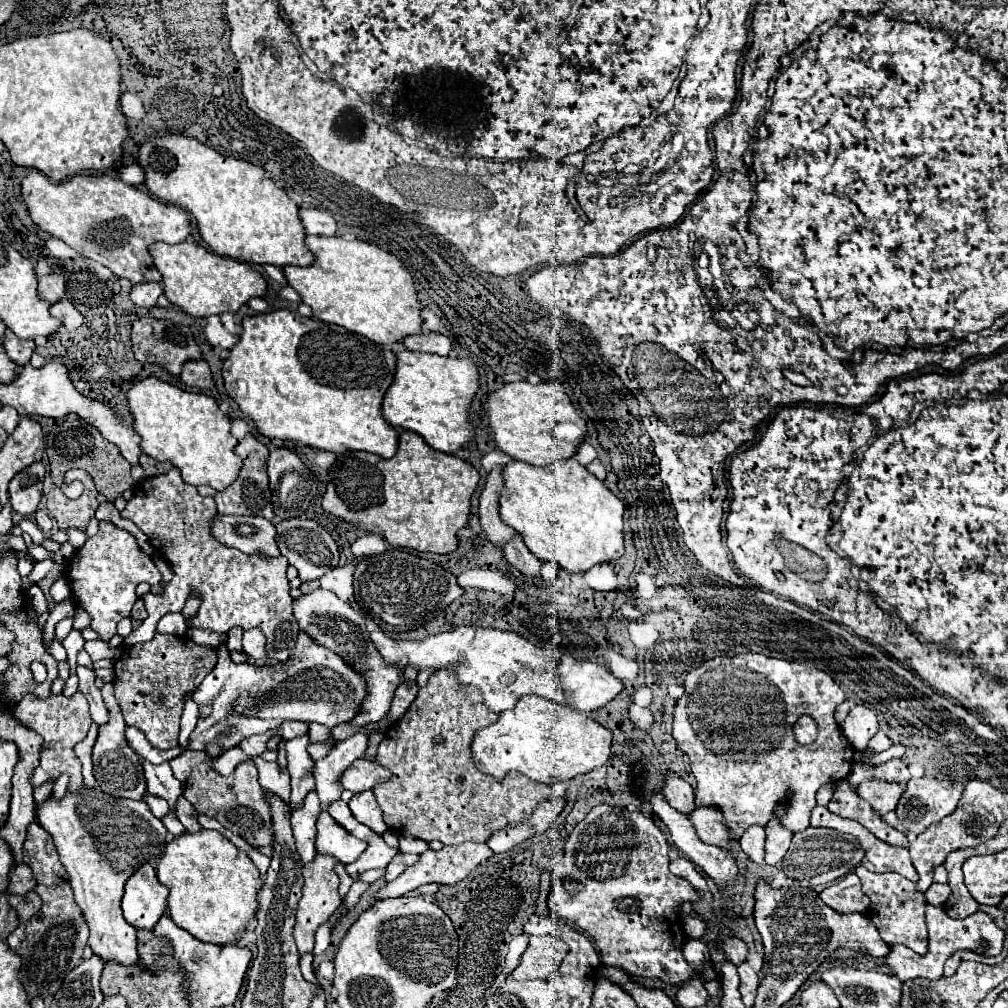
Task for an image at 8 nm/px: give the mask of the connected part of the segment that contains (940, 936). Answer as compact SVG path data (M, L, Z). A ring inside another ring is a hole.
M927 904L925 906L925 924L927 924L927 930L929 930L929 938L927 938L927 954L917 954L913 952L911 948L907 948L905 944L891 944L891 950L889 954L883 958L885 966L901 980L911 980L911 978L917 978L917 976L923 976L923 978L929 978L929 980L939 980L941 974L943 974L943 964L945 960L957 952L957 950L963 950L963 948L971 948L971 950L977 950L981 952L983 944L991 944L989 948L989 956L995 956L1003 950L1003 930L995 926L995 922L985 914L985 912L975 912L967 918L951 918L947 916L947 912L943 910L943 906L933 906L933 904Z

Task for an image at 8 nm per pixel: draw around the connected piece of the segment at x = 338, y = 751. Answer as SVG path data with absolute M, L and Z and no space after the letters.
M353 734L351 738L337 744L331 754L323 760L315 762L315 790L321 800L321 808L327 810L329 804L341 796L343 786L339 782L343 770L353 762L362 759L363 752L367 748L367 736L365 734Z

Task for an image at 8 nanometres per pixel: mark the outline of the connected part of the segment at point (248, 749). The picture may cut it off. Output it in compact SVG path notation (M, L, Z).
M269 732L267 736L251 736L247 740L243 740L243 744L239 744L239 748L247 754L247 756L259 756L265 750L265 742L275 736L277 732Z

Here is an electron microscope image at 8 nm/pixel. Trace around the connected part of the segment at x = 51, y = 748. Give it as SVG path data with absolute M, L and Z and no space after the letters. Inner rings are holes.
M75 692L71 698L67 696L49 696L49 700L39 700L35 696L23 696L23 700L13 708L13 716L25 728L37 732L43 738L43 748L39 754L39 766L31 774L31 786L43 786L45 782L57 780L61 774L69 774L69 792L79 792L83 788L81 780L81 764L73 754L73 746L87 736L91 726L89 704L81 692Z

